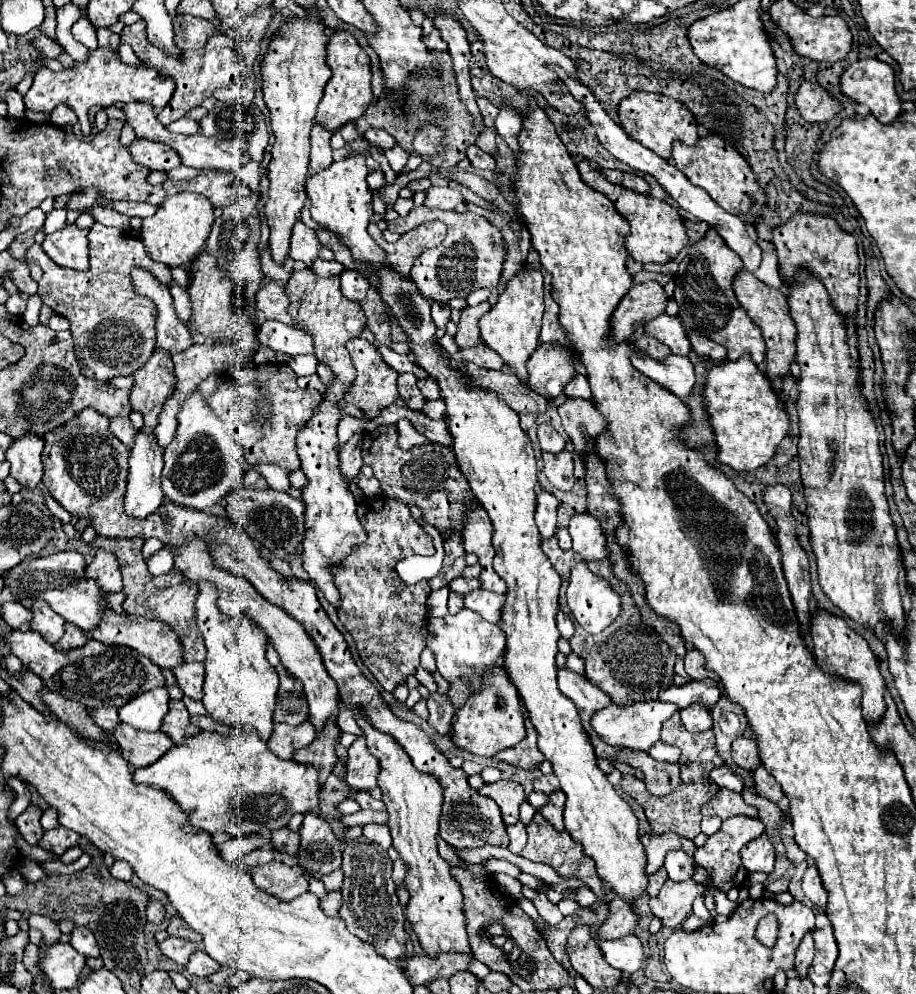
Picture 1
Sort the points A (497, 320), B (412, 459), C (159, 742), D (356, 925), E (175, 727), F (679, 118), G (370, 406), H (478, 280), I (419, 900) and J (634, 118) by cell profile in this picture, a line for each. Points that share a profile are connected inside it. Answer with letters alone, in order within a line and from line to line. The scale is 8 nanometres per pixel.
A
B
C
D
E
F J
G
H
I

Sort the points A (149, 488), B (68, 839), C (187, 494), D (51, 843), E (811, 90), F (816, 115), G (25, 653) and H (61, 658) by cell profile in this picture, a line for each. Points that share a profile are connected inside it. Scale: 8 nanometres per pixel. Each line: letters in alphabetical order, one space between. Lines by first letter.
A
B D
C
E F
G H

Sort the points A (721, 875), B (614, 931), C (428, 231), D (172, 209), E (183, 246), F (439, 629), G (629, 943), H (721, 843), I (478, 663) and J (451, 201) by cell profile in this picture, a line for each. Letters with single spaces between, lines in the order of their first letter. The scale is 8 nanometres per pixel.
A H
B
C
D E
F I
G
J

